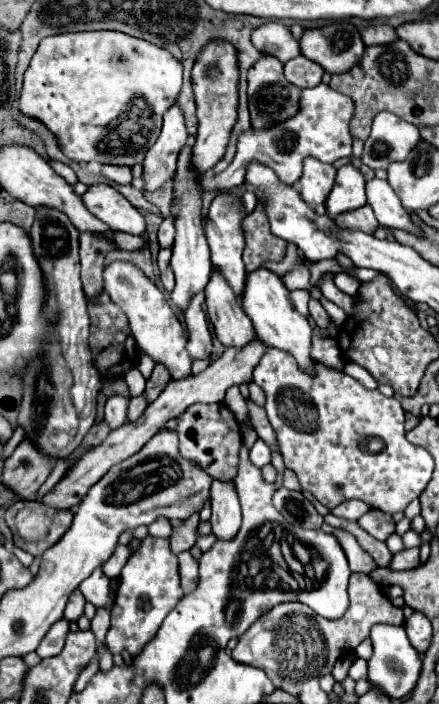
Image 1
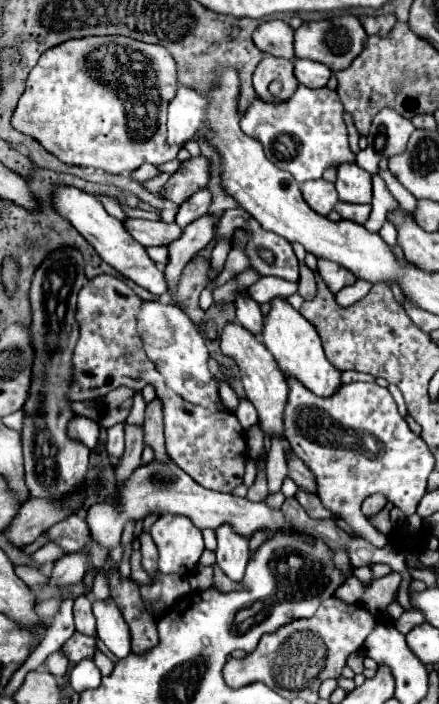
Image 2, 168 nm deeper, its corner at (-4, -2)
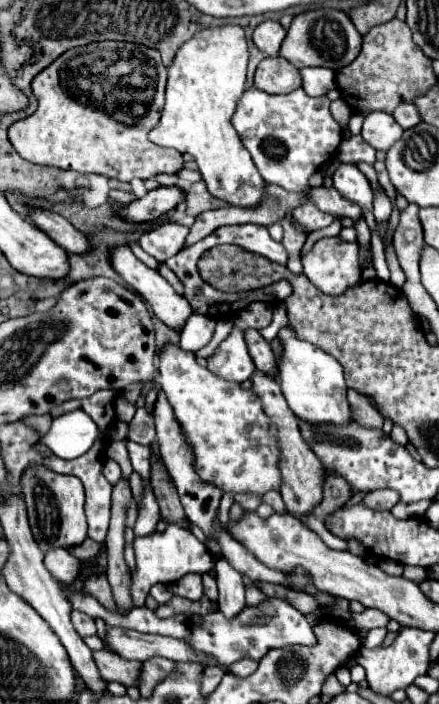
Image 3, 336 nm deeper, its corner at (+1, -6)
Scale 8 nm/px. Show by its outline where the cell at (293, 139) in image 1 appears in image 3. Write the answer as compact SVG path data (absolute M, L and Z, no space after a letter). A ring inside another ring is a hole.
M303 88L273 96L263 90L245 90L233 116L233 126L251 152L259 174L267 184L279 184L287 192L307 190L309 178L337 152L343 132L331 118L327 96L307 96Z

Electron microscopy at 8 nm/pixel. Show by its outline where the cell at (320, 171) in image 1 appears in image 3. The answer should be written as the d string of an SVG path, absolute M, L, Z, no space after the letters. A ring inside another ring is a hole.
M305 198L303 204L295 208L293 214L295 214L295 218L297 218L303 226L307 226L309 230L321 230L321 228L327 228L327 226L335 220L331 214L321 212L309 198Z

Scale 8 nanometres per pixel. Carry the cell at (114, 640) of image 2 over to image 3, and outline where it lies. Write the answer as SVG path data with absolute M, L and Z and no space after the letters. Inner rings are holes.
M107 626L103 644L125 660L143 662L143 658L151 658L151 654L159 654L175 662L181 660L187 662L187 658L201 658L203 662L203 654L191 654L191 650L185 648L183 640L157 636L157 634L141 634L137 630L127 630L119 626Z

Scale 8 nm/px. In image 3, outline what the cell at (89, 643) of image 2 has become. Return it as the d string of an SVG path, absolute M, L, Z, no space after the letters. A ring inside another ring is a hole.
M105 648L93 650L93 660L99 668L101 678L115 680L123 686L131 686L131 684L137 686L135 674L139 674L139 662L123 662L121 658L117 658L115 654L111 654Z

